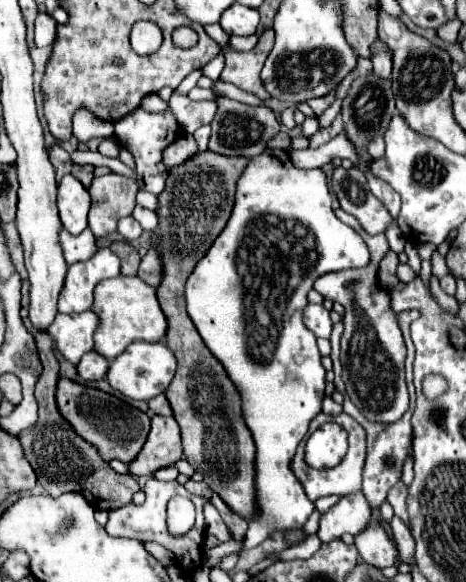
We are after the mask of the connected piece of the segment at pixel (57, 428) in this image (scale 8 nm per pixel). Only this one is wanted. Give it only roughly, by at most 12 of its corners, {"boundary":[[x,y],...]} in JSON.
{"boundary":[[37,330],[39,420],[17,438],[49,496],[95,510],[129,504],[139,484],[99,458],[55,406],[59,362]]}

